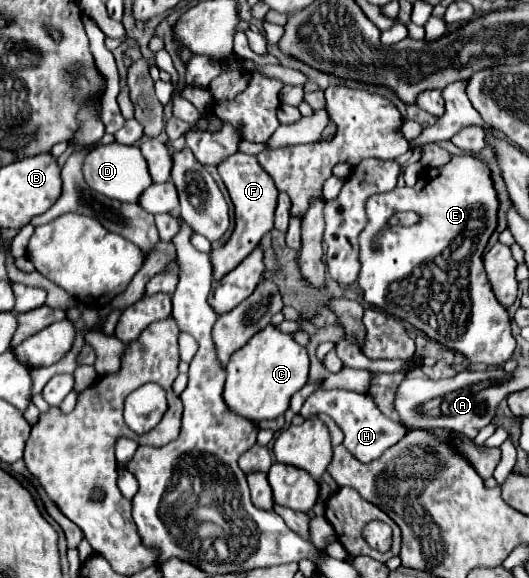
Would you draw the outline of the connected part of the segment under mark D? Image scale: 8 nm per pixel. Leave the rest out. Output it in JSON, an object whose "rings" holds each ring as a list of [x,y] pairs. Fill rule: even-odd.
{"rings":[[[118,142],[96,146],[82,162],[82,176],[88,186],[108,198],[120,202],[138,202],[138,196],[152,184],[150,174],[146,170],[146,160],[138,146],[124,146]]]}

